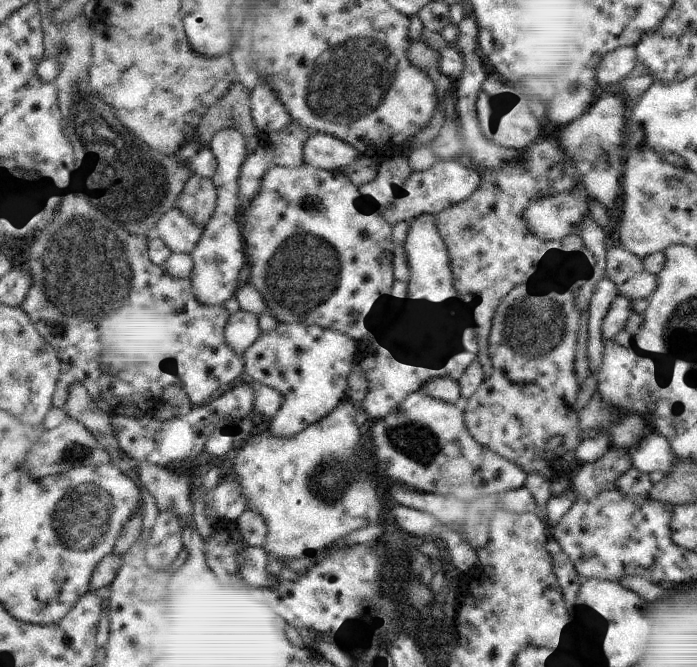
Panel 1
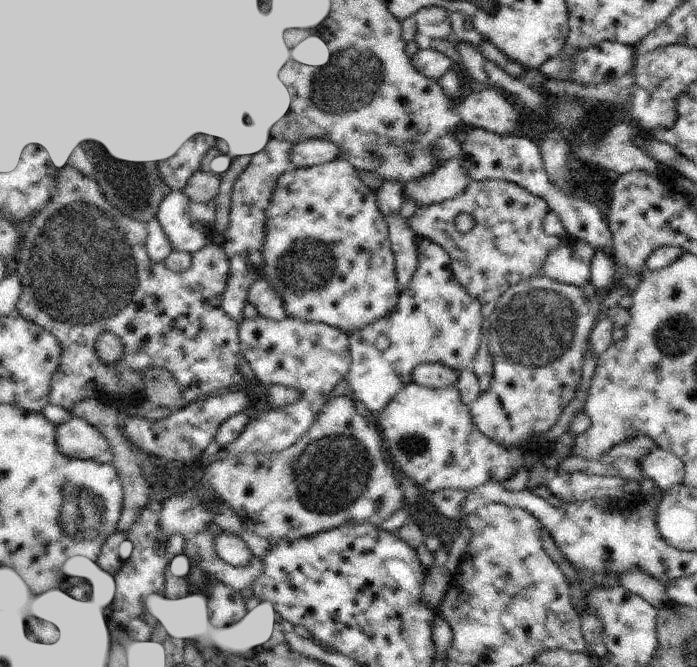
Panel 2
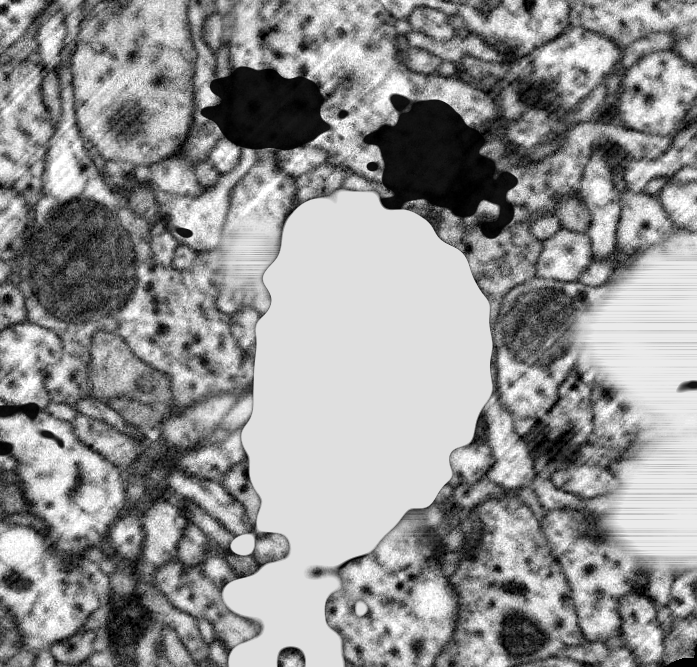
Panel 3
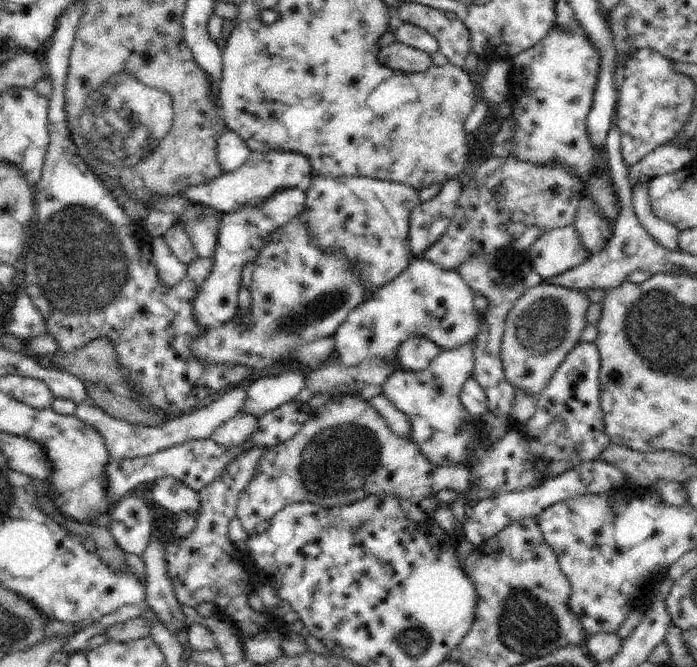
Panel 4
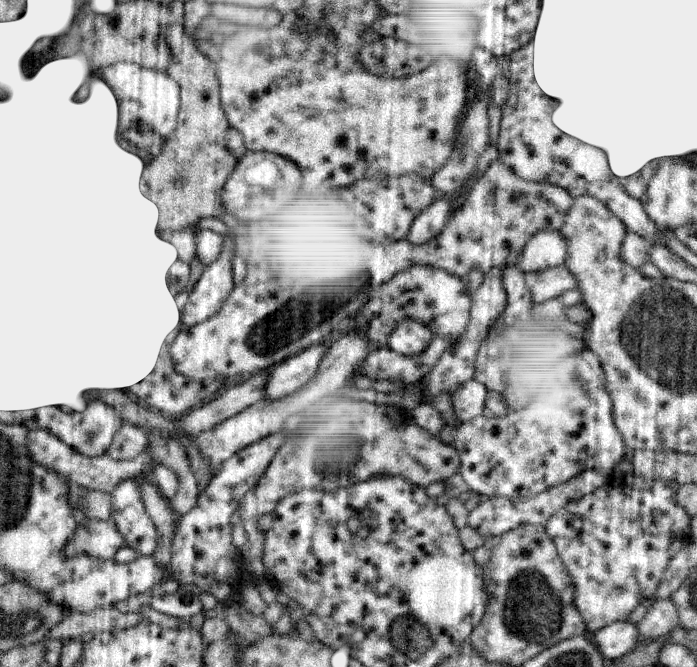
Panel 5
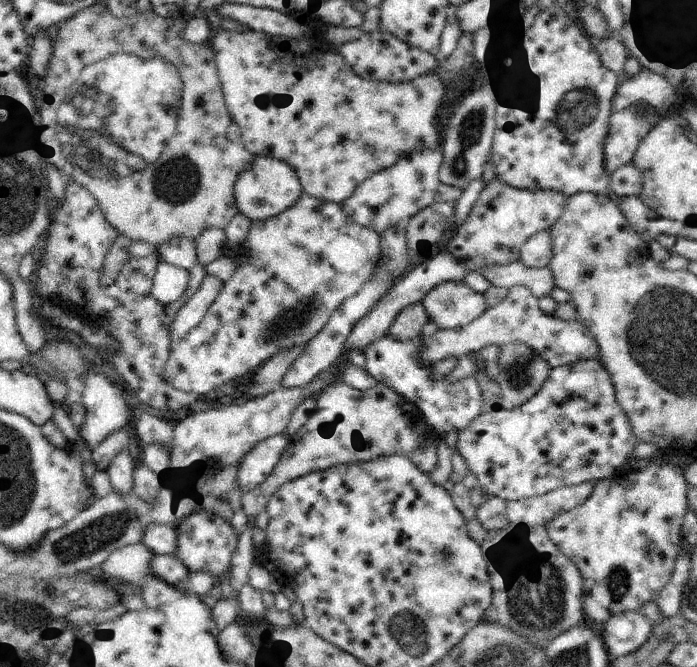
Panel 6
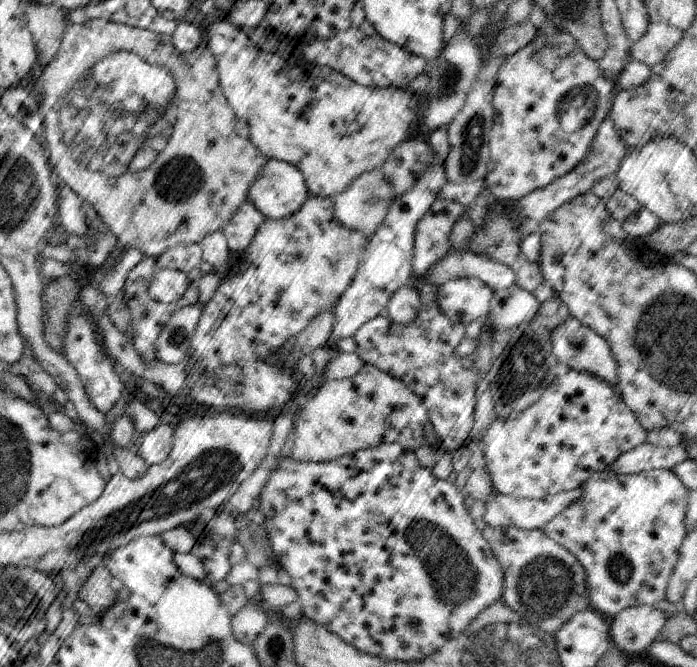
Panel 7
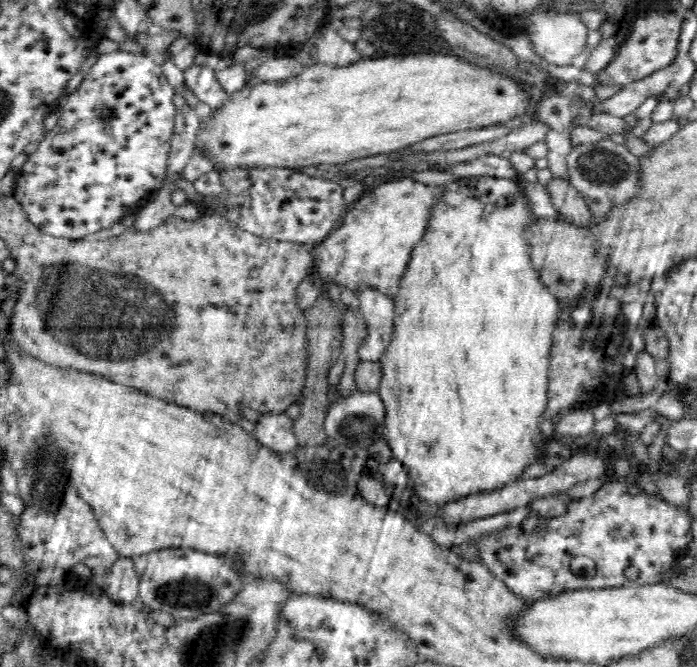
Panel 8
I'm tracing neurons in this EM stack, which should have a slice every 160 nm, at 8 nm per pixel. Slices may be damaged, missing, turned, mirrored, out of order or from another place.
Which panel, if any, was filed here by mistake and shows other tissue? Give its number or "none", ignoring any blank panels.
8

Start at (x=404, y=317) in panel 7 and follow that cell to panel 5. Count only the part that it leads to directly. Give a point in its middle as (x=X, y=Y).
(x=411, y=338)

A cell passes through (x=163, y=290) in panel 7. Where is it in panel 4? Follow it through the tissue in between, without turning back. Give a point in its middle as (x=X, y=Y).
(x=170, y=270)

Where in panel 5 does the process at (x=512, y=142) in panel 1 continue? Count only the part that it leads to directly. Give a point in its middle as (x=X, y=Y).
(x=296, y=90)

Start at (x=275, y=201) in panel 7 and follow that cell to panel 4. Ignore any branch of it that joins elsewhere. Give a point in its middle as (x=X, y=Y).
(x=263, y=173)

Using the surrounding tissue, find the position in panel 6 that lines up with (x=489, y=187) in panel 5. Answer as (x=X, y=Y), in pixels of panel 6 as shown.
(x=489, y=187)

